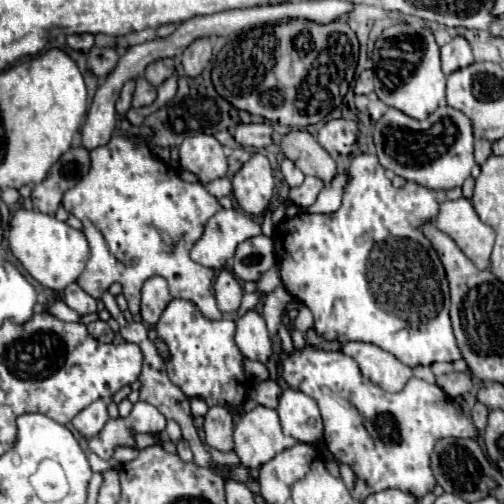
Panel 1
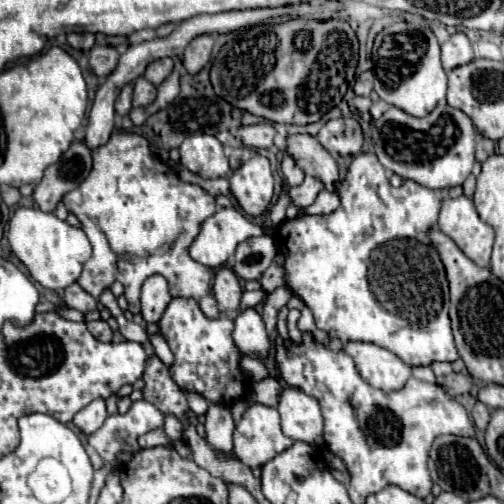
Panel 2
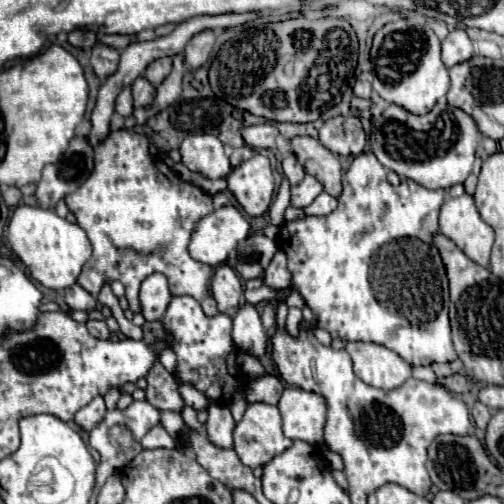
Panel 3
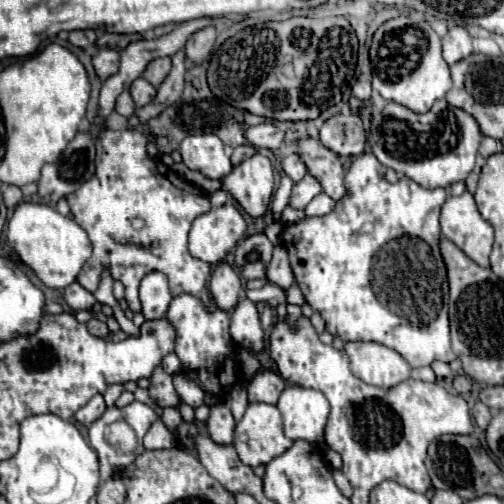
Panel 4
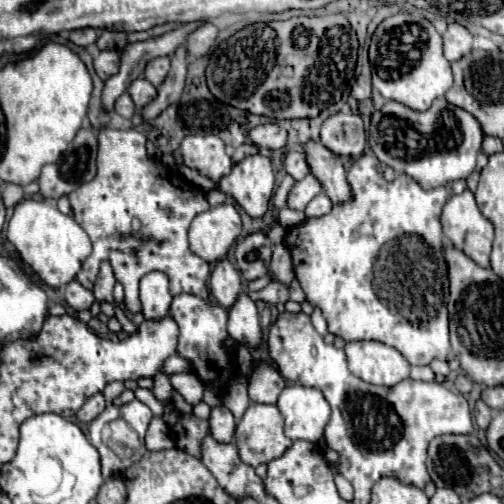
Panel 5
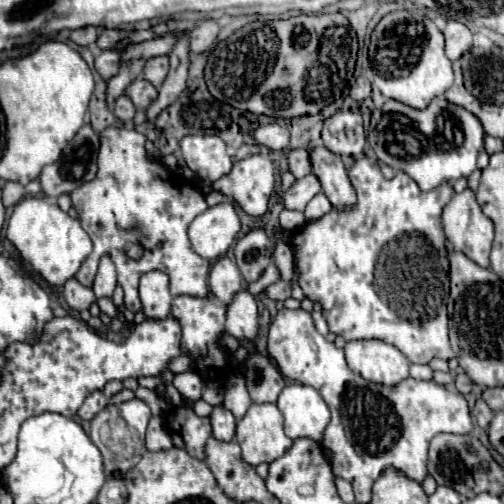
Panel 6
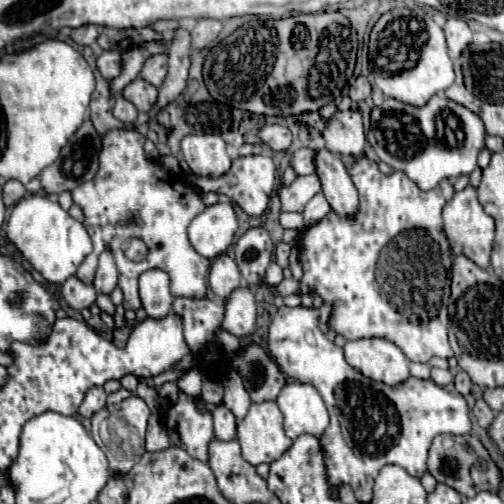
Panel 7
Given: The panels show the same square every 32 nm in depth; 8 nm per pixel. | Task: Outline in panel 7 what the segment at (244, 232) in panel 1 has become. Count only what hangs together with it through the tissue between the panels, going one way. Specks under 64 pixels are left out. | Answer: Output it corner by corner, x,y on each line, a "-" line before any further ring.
216,202
206,206
200,212
190,228
188,238
192,248
202,254
204,258
216,258
226,252
226,248
234,240
234,232
238,228
238,220
230,202

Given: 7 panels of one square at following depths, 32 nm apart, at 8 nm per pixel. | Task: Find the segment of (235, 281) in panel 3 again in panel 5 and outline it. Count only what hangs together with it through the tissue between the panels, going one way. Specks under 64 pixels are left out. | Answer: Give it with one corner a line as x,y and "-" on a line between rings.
228,258
218,260
214,264
214,270
210,274
210,292
224,308
230,308
236,302
238,294
242,292
240,272
236,264
230,262

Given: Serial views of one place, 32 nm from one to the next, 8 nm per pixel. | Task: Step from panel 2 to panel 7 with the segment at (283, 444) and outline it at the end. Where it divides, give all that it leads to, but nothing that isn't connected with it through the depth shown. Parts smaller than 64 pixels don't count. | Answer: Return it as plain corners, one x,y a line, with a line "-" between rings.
276,402
252,404
246,418
238,424
238,440
244,460
252,466
278,460
292,444
284,434

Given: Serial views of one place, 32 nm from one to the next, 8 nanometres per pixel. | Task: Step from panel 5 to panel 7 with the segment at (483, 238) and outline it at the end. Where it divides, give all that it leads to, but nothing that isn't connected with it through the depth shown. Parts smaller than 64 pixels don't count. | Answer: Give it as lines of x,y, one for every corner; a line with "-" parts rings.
466,186
464,190
456,192
454,198
444,206
442,218
444,218
444,232
450,240
452,252
470,258
474,264
478,264
484,270
490,268
490,250
492,250
492,242
494,242
494,220
492,220
492,216
488,216
484,212
482,204
478,202
476,188

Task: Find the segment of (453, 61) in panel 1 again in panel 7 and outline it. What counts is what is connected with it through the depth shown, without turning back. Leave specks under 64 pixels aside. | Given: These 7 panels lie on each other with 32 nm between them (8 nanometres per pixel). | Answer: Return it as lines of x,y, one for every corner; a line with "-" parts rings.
448,18
444,26
444,34
446,34
452,58
460,56
460,52
472,42
470,26
466,20
460,20
460,18

